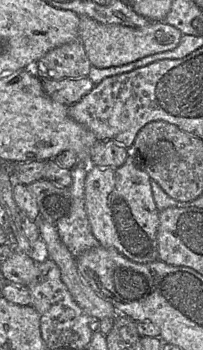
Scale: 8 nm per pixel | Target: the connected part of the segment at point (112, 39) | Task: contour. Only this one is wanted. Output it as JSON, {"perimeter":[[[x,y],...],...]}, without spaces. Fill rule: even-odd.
{"perimeter":[[[80,16],[79,38],[91,65],[98,68],[122,66],[145,56],[175,49],[181,39],[180,30],[164,21],[142,27],[102,24],[88,16]]]}

